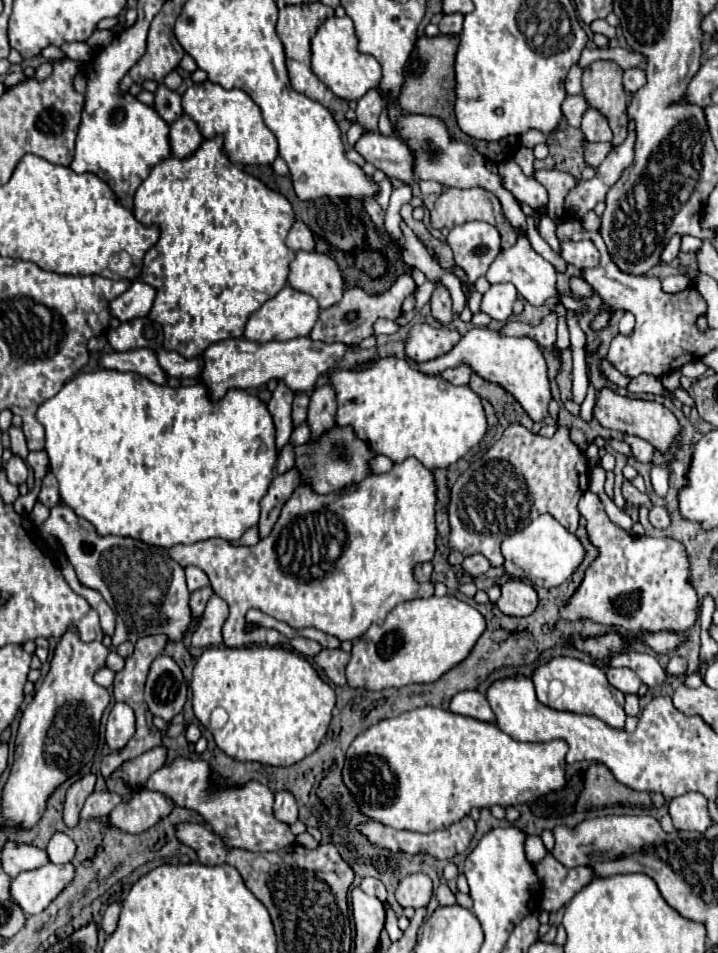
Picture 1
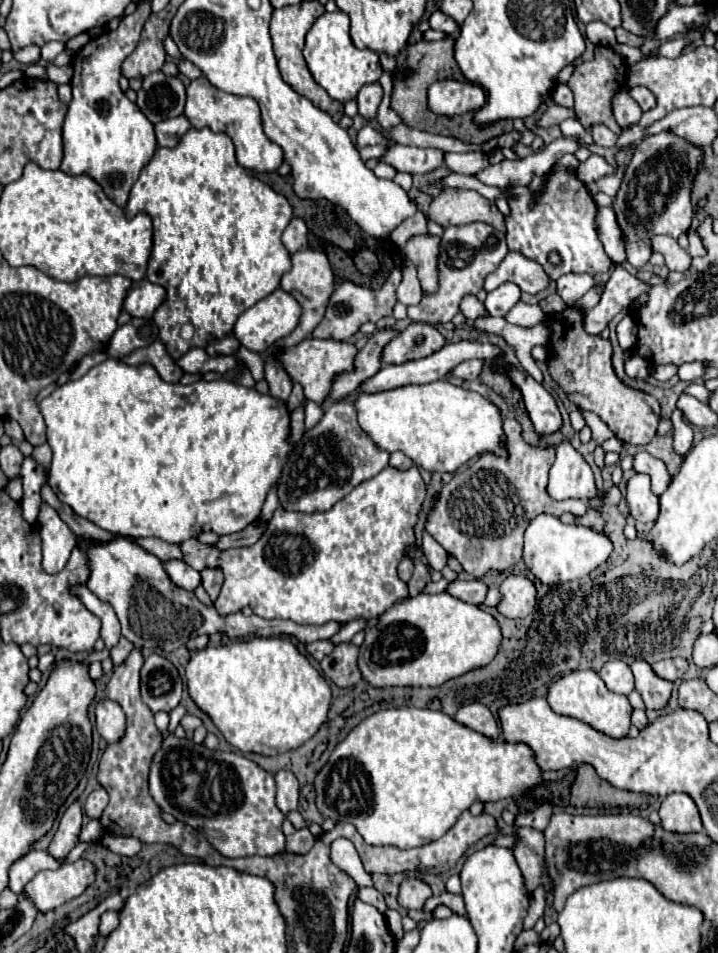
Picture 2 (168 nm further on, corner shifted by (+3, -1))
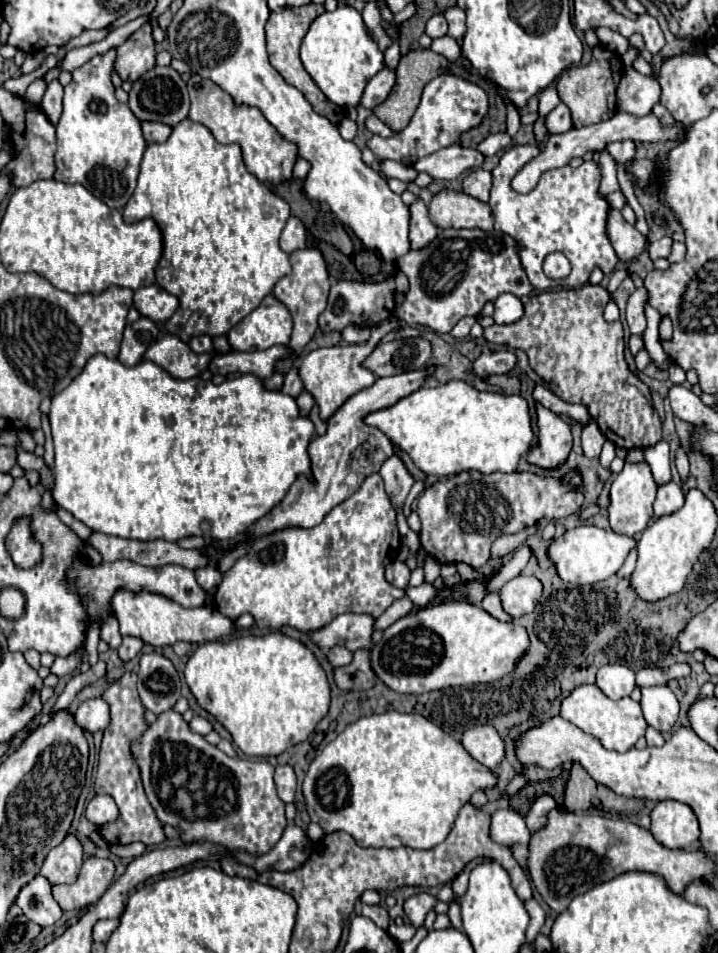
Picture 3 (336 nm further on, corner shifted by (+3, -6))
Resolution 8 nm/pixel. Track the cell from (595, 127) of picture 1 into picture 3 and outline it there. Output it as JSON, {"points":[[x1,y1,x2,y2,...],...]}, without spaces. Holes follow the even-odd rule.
{"points":[[615,141,607,145,607,151,619,161,619,163,627,163,635,157,635,143,633,141]]}

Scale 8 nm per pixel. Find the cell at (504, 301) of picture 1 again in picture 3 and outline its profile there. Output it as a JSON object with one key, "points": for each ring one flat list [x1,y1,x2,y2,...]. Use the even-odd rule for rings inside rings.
{"points":[[503,293,499,295,499,299,495,301,495,313,493,319,499,325,509,325,515,323,523,317,523,303,519,297,511,295,511,293]]}

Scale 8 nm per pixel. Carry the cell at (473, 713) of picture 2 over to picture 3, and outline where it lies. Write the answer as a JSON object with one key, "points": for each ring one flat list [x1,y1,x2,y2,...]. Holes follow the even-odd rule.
{"points":[[471,727,463,733,461,743,469,755,487,769,495,769,505,755,503,741,493,727]]}

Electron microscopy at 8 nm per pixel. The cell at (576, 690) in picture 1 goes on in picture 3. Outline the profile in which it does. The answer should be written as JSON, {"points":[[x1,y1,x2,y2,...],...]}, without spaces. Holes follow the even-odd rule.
{"points":[[581,685,577,687,563,703,561,703,561,717,577,725,581,731,597,737,603,747,615,751,629,751,639,737,645,735,647,721,641,713,641,707,631,697,623,697,619,701,609,699,597,685]]}

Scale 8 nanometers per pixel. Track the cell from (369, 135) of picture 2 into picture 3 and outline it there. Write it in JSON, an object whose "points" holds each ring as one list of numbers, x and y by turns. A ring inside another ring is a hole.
{"points":[[443,73,425,85,421,103,419,103,415,115,411,117,409,125,403,131,399,131,387,139,373,135,367,143,367,147,375,153,375,157,379,161,393,159,403,165,415,165,421,157,431,155,453,143,459,143,461,135,465,131,469,131,471,127,477,127,485,115,487,115,487,93,475,83,469,83,461,77]]}

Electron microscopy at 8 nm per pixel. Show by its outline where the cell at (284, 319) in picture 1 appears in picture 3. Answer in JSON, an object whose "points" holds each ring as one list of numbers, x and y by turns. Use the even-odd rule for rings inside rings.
{"points":[[267,295,257,309,253,309,241,323,237,323,227,333,227,339,229,339,229,345,237,351,263,351,273,345,285,345,291,337,291,331,293,331,291,313,287,311,287,307,283,307,283,303,279,303,279,299,275,299,273,295]]}

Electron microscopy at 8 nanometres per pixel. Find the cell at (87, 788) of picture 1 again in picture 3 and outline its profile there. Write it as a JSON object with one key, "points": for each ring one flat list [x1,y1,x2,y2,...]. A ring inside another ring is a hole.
{"points":[[67,835,67,839,49,851,45,863,41,867,41,875,49,879,51,885,75,883,79,869,83,865,83,849,75,835]]}

